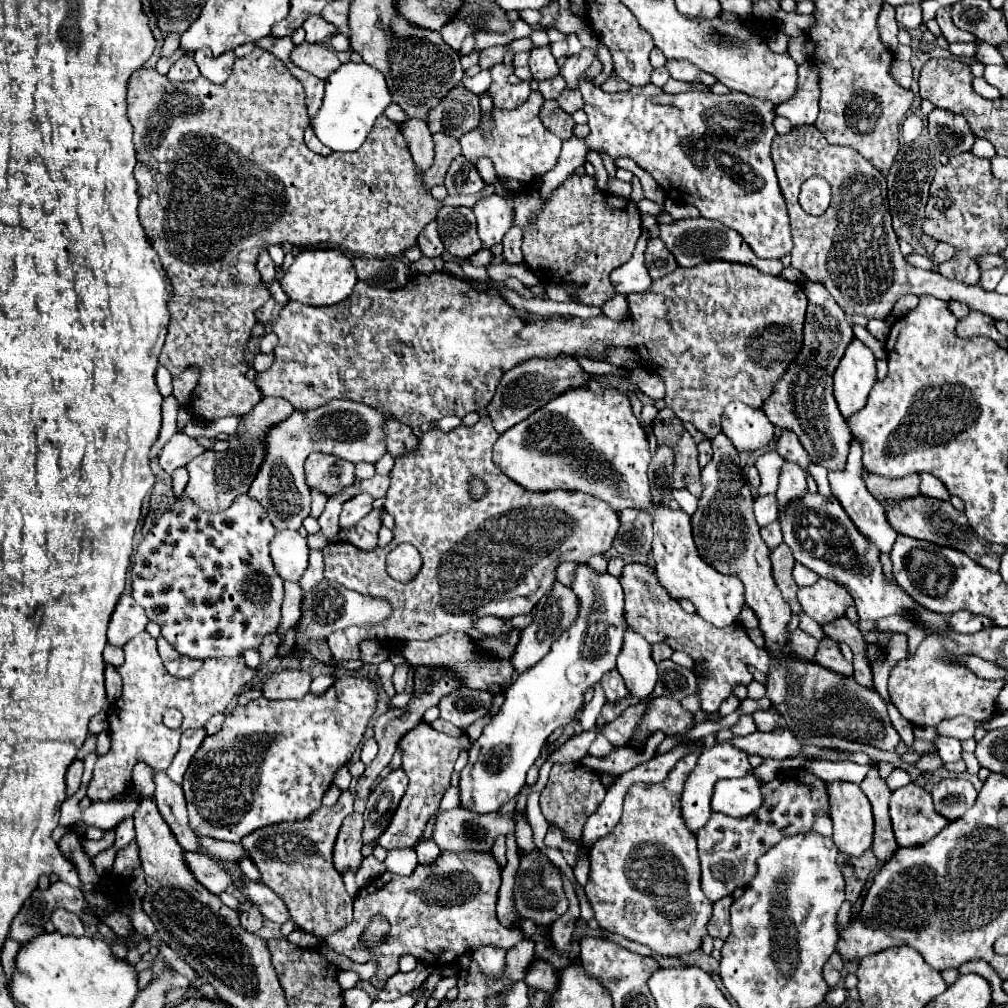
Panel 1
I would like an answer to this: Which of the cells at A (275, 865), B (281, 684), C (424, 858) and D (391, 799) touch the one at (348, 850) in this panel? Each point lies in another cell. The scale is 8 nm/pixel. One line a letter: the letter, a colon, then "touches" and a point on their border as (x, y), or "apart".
A: touches (335, 842)
B: apart
C: apart
D: touches (362, 829)

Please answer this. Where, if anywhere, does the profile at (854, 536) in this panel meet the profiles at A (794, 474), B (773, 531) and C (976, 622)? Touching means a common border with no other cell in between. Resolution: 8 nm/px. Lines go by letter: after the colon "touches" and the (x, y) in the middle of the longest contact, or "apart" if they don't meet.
A: touches (793, 500)
B: touches (781, 529)
C: touches (946, 623)

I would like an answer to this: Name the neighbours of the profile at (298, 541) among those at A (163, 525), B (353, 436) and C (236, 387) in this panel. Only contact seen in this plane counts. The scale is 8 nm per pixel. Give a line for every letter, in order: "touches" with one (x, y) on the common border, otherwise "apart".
A: touches (272, 559)
B: touches (288, 529)
C: apart

